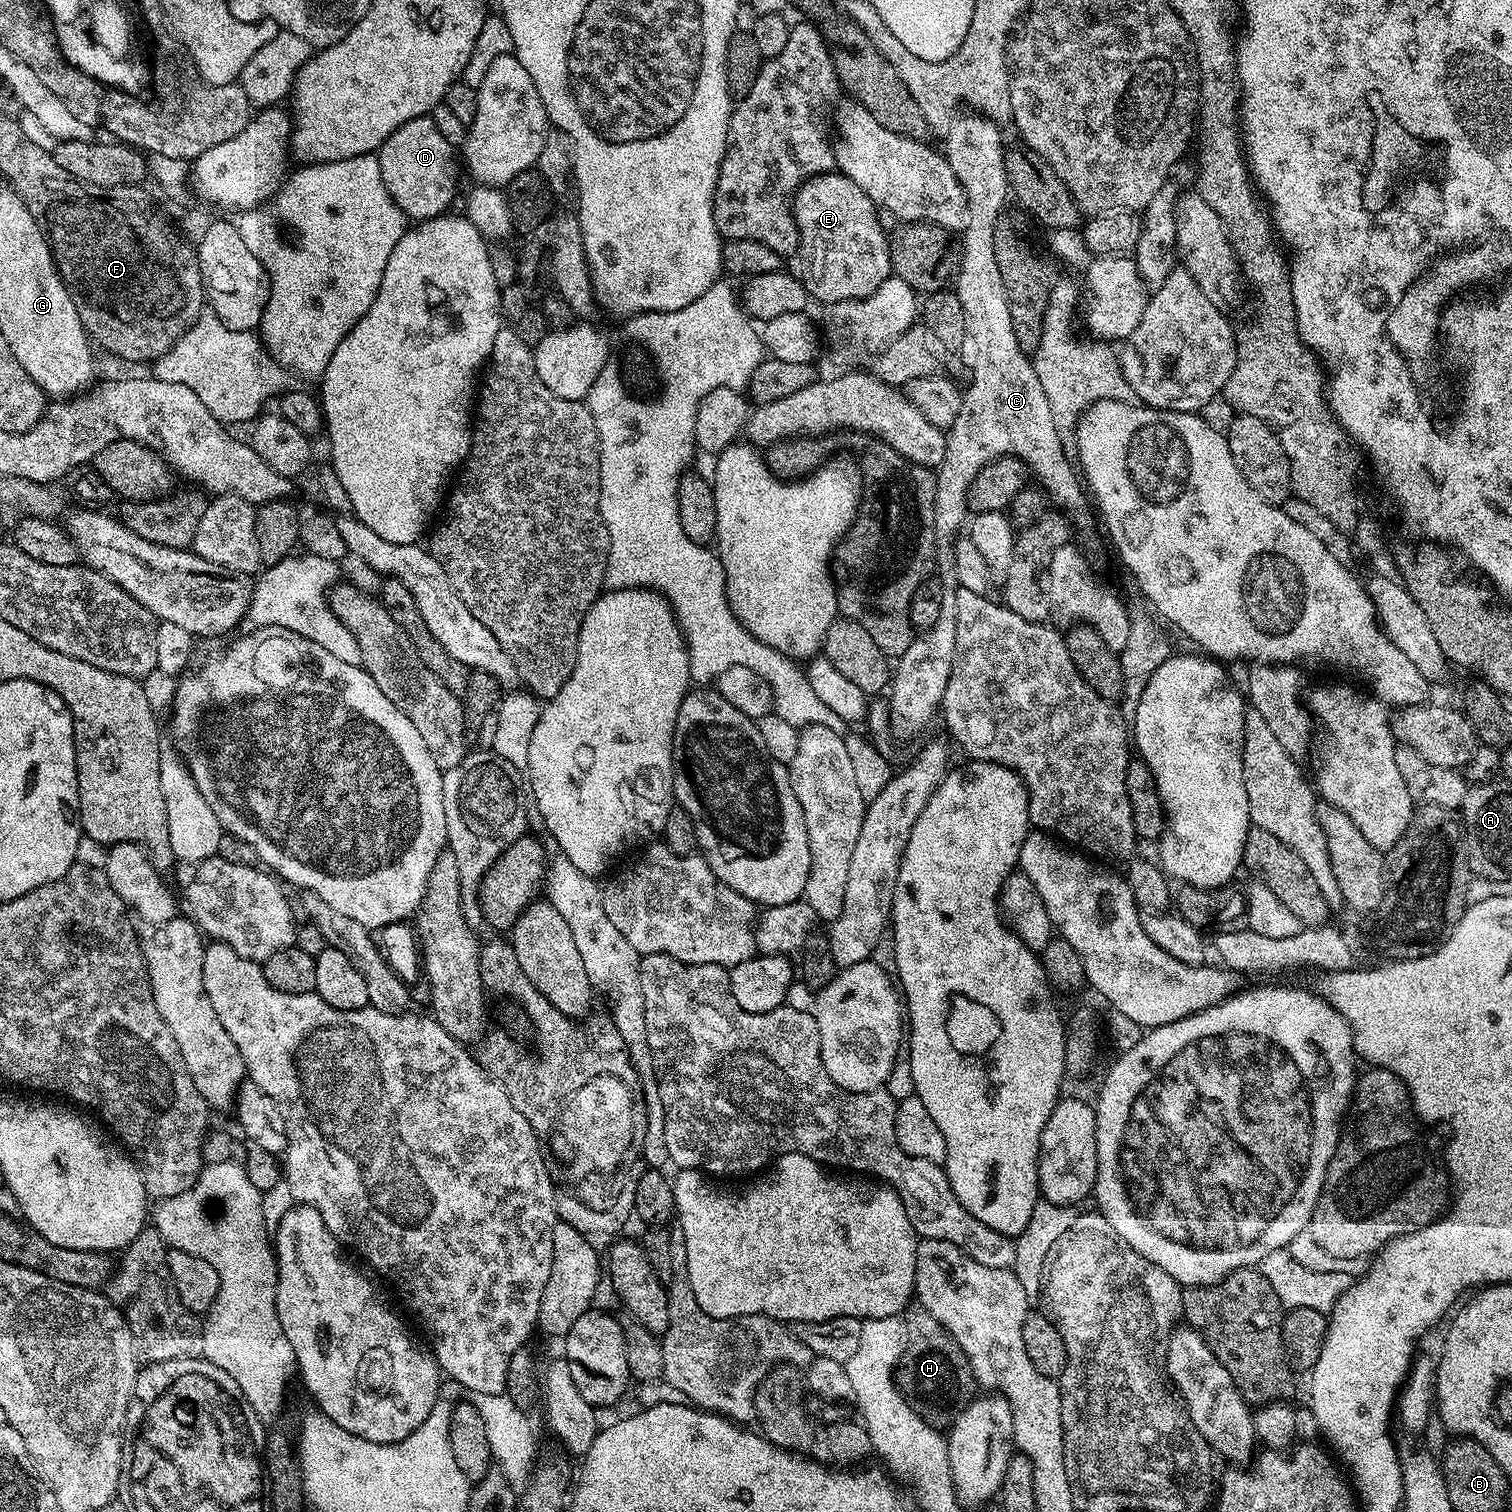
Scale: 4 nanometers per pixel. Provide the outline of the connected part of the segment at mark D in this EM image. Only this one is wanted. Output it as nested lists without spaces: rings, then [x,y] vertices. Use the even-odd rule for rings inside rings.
[[[431,115],[419,116],[394,130],[378,149],[382,182],[394,202],[409,218],[442,216],[456,196],[456,179],[462,176],[457,145],[446,142]]]

